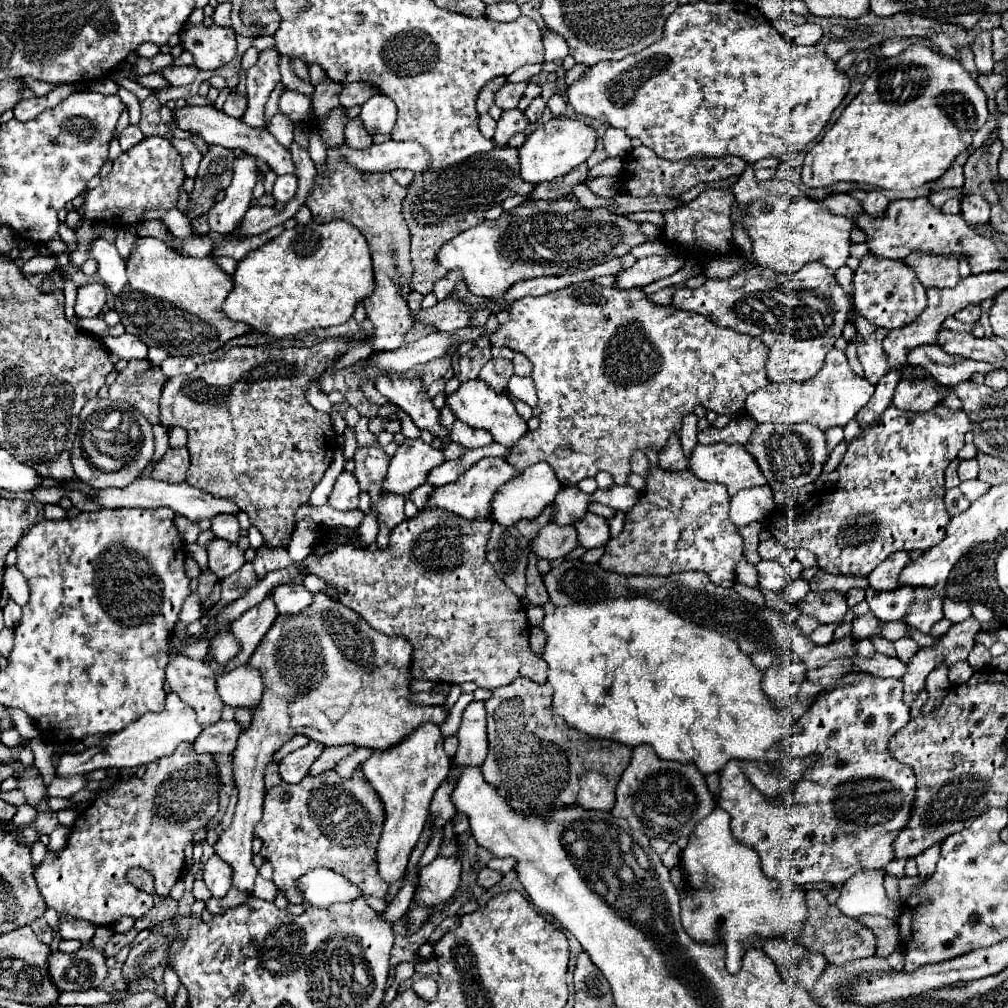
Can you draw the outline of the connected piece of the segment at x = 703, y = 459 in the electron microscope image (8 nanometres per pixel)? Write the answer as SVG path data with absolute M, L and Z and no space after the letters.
M716 443L716 445L696 445L692 455L688 457L688 467L690 471L702 479L702 481L712 481L712 483L724 483L728 487L730 495L736 495L742 489L756 487L756 485L766 485L766 477L756 465L756 459L742 447L742 445L726 445L726 443Z

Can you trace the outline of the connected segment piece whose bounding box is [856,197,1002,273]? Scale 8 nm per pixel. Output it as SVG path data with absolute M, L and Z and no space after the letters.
M926 197L916 199L896 199L890 203L888 211L874 219L866 213L862 213L856 221L856 225L866 233L866 243L870 251L874 251L878 257L890 257L890 259L906 259L908 253L922 249L932 253L954 253L970 255L970 267L972 273L984 273L984 271L996 271L1002 263L1002 257L996 251L996 245L992 239L978 235L972 231L962 215L946 215L942 211L936 211Z

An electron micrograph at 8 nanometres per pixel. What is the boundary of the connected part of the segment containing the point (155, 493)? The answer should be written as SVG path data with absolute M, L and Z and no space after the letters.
M138 477L136 481L132 481L130 485L126 485L124 489L116 489L116 487L108 487L108 489L96 489L94 495L88 495L88 499L92 499L96 505L100 507L168 507L180 515L184 515L190 521L202 521L202 519L212 519L218 513L236 513L238 507L232 501L226 499L216 499L210 493L196 489L188 483L164 483L164 481L156 481L152 477Z

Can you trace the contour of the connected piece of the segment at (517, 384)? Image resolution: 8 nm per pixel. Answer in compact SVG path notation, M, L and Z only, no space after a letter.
M512 375L512 377L510 377L510 383L508 383L508 389L510 389L512 395L518 397L520 401L528 403L530 407L536 407L536 389L534 389L532 377Z

